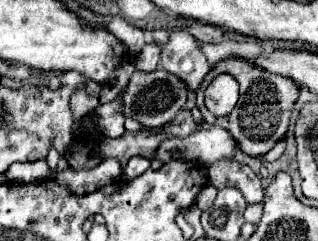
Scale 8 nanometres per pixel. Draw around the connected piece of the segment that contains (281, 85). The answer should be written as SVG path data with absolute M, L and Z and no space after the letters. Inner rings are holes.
M226 58L226 60L220 60L204 78L204 82L200 84L198 92L198 108L204 116L204 122L212 124L212 126L222 126L224 130L228 130L232 134L232 138L236 140L238 148L242 152L246 152L248 156L262 156L266 154L268 150L274 148L274 144L278 140L284 138L286 130L288 130L288 122L290 122L290 112L292 112L292 106L298 98L298 86L294 84L294 80L288 80L284 76L276 76L276 74L270 74L270 72L264 72L262 68L258 68L254 62L248 62L248 60L242 60L242 58ZM218 74L230 74L234 80L238 80L240 84L240 100L238 104L234 106L234 110L228 114L228 116L214 116L208 112L208 108L204 106L204 92L206 92L206 86L218 76Z

